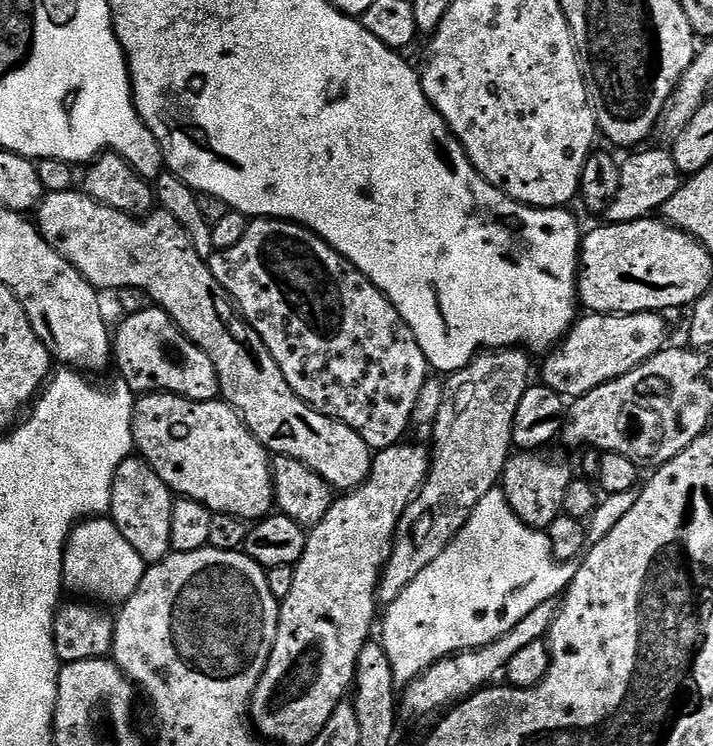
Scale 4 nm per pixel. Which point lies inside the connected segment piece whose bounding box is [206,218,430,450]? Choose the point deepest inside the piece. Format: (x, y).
(341, 345)

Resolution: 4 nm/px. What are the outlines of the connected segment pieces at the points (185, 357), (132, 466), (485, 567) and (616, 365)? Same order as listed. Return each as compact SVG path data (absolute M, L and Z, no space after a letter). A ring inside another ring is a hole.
M149 306L138 314L124 316L121 321L120 329L114 332L114 364L120 367L119 379L133 393L173 392L176 396L187 396L189 400L215 400L220 396L220 383L214 362L207 352L203 352L184 335L184 331L164 313L164 309Z
M133 454L118 466L114 474L112 487L112 506L110 519L122 530L122 538L142 554L145 565L151 566L162 562L172 552L170 542L170 514L174 503L172 489L158 478L147 460Z
M503 487L492 488L490 494L486 494L486 498L482 498L482 502L478 502L478 506L466 522L466 526L456 535L456 539L449 544L448 548L442 554L438 554L438 558L434 558L434 562L430 562L430 566L426 566L426 570L422 570L422 574L418 574L418 578L414 578L414 582L410 582L410 586L406 586L406 590L402 590L402 594L398 594L396 601L383 609L384 637L382 637L382 643L386 654L392 660L392 669L397 685L406 686L412 681L413 676L421 676L430 665L452 655L453 652L465 652L471 648L481 648L498 638L502 638L502 634L506 634L506 630L514 630L514 626L518 626L518 622L522 622L522 618L526 618L526 614L530 614L538 606L555 601L567 589L568 583L574 578L577 567L577 561L557 560L552 553L552 543L547 531L526 526L517 518L514 510L510 510Z
M622 312L619 314L584 314L572 325L572 329L564 339L556 345L552 356L544 364L542 382L565 398L585 396L590 390L610 382L614 378L622 378L622 374L630 374L642 362L646 362L654 354L663 352L668 340L668 324L659 312Z

